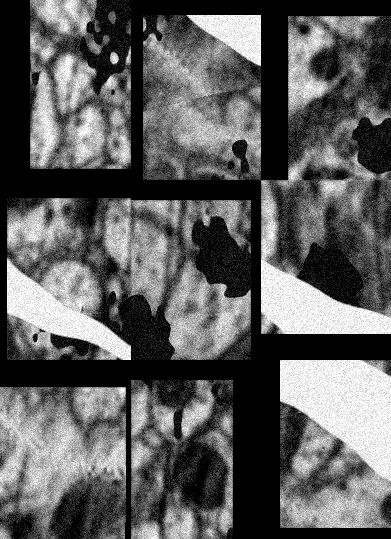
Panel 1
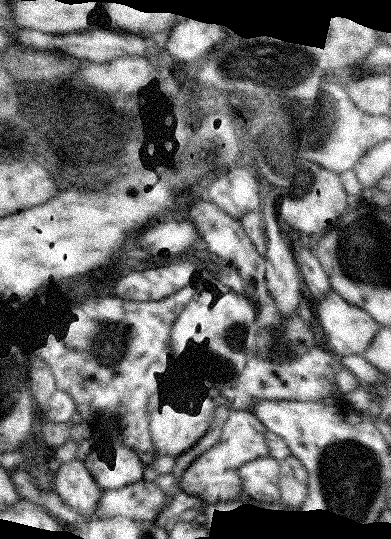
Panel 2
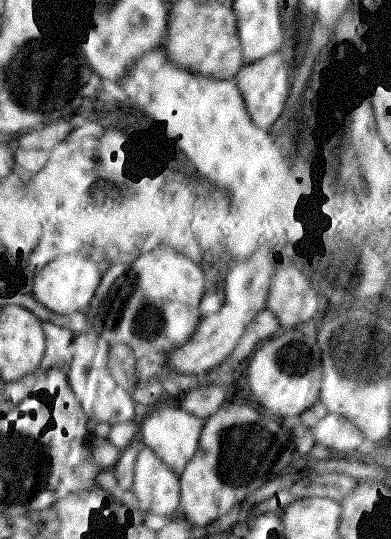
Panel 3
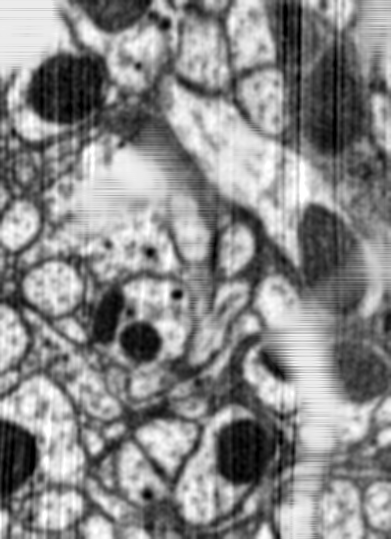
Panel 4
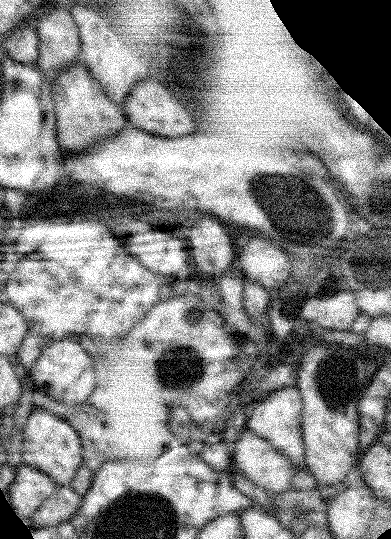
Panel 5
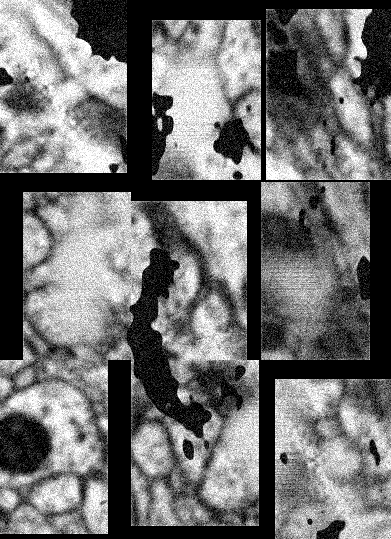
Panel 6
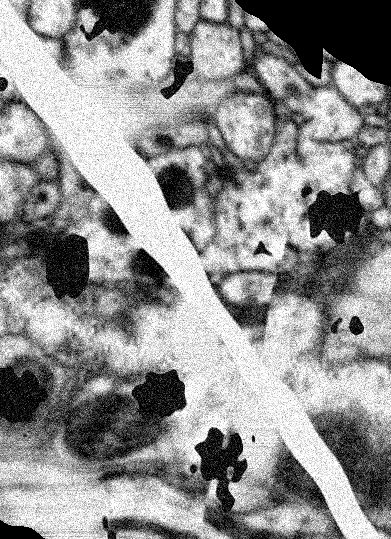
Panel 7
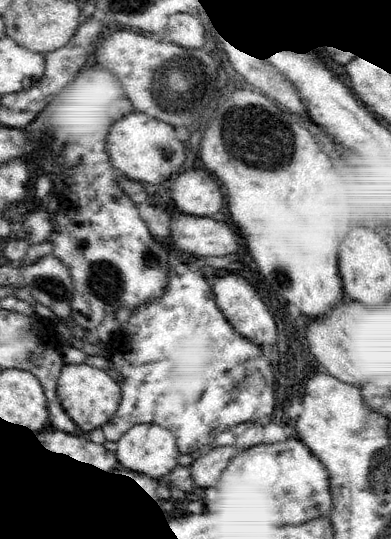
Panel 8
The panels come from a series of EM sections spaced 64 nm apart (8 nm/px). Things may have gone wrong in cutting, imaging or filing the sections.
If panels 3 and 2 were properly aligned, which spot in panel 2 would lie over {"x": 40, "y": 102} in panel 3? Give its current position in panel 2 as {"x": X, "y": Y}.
{"x": 10, "y": 388}

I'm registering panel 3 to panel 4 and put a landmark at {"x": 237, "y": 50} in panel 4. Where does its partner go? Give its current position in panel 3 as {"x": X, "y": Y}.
{"x": 247, "y": 47}

